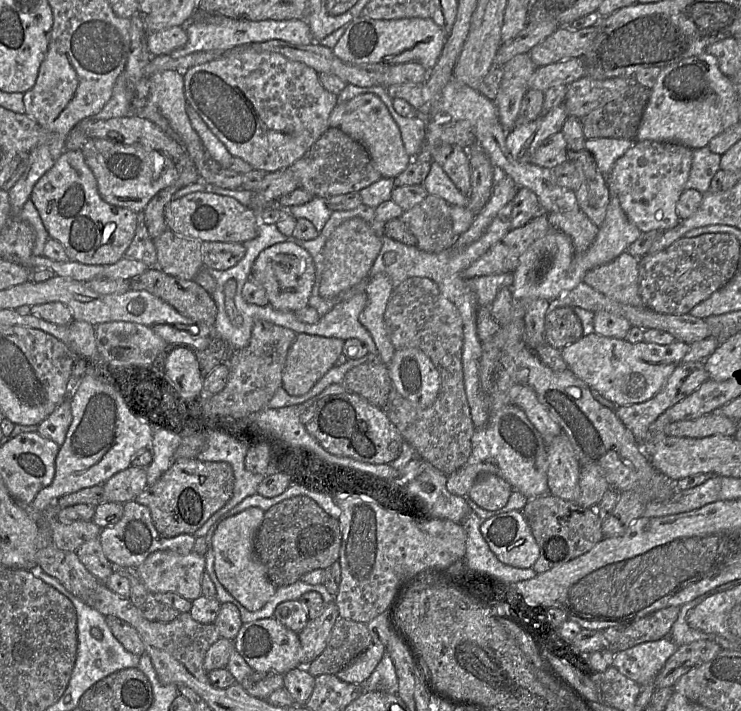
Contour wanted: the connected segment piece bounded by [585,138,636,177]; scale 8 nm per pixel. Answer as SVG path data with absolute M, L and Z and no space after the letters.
M614 138L586 139L585 150L593 156L597 170L607 177L616 160L625 154L635 140Z

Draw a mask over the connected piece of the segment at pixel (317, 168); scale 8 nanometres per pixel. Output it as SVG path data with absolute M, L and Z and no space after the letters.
M330 127L323 133L303 157L285 170L279 171L286 171L293 176L298 181L299 188L324 199L359 192L383 178L375 168L366 148L335 127Z

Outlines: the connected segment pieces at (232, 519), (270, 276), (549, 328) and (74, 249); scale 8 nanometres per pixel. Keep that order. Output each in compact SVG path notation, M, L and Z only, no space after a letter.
M250 507L236 515L222 518L216 523L211 539L214 571L219 582L249 611L261 609L276 592L276 587L269 580L266 568L254 548L255 537L263 522L264 513L260 508Z
M289 237L285 242L264 249L256 258L251 279L256 280L266 290L269 304L283 311L298 311L308 306L316 278L316 267L312 255Z
M553 306L545 317L545 342L547 345L562 349L579 340L583 327L573 308Z
M65 150L54 166L34 185L30 200L37 208L49 237L59 241L69 260L87 265L111 265L124 257L138 223L138 213L111 205L99 194L96 178L86 163L82 150Z

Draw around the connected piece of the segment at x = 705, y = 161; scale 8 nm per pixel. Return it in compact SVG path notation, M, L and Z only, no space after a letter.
M707 146L693 150L692 165L685 189L696 189L702 194L709 191L710 183L720 170L721 155L713 153Z

